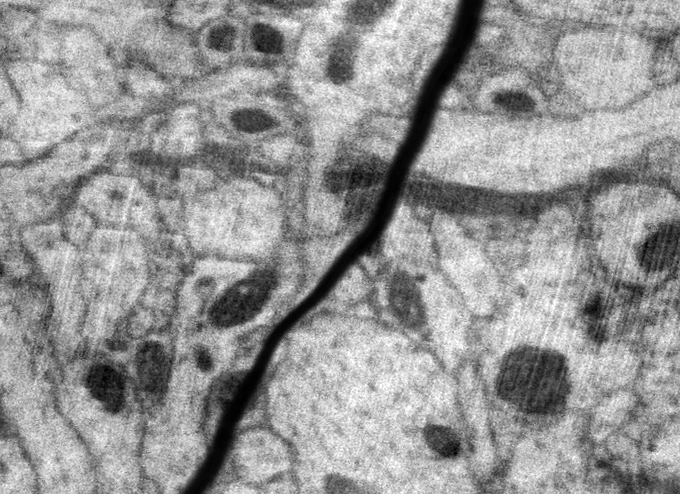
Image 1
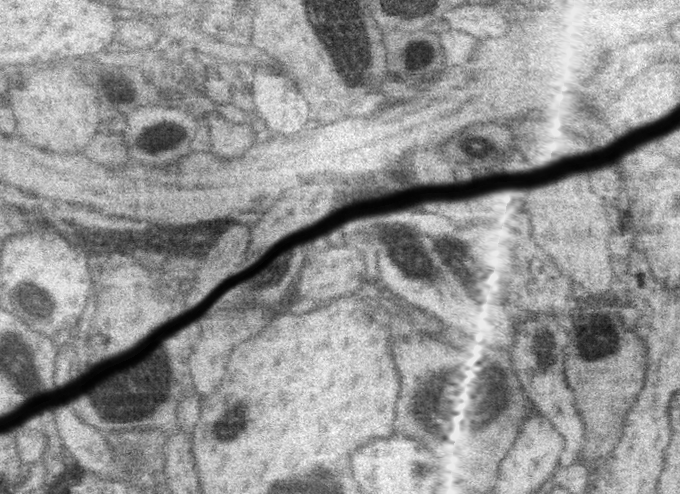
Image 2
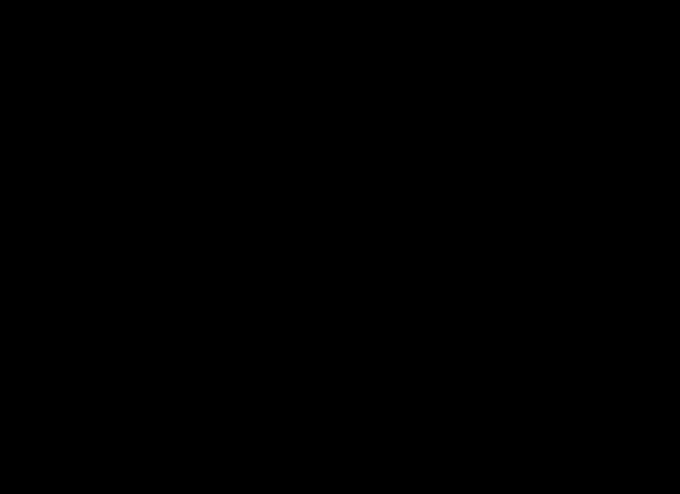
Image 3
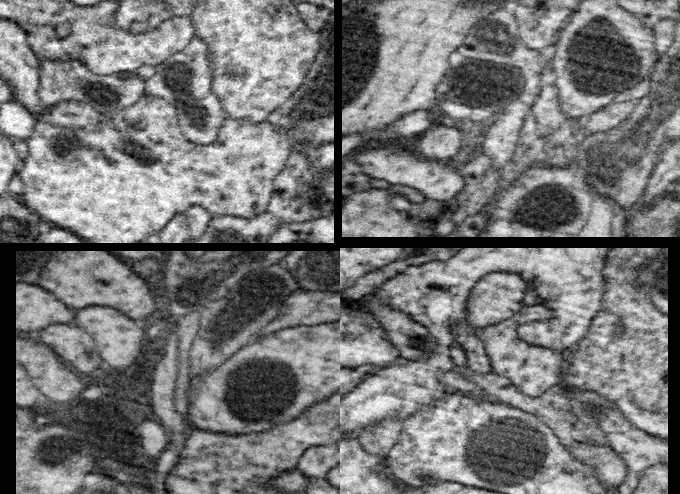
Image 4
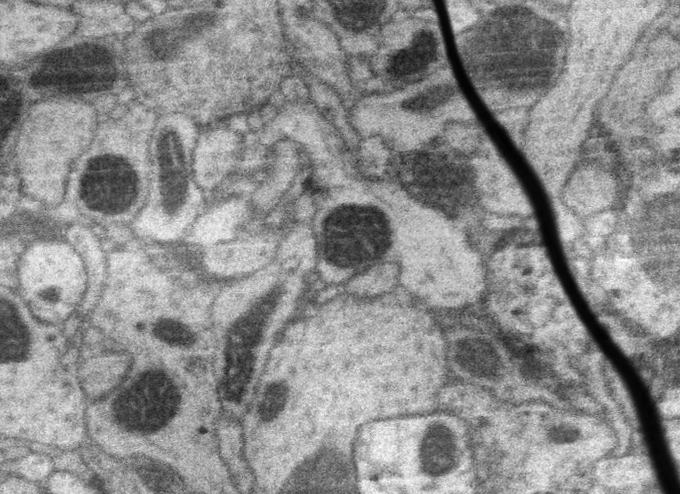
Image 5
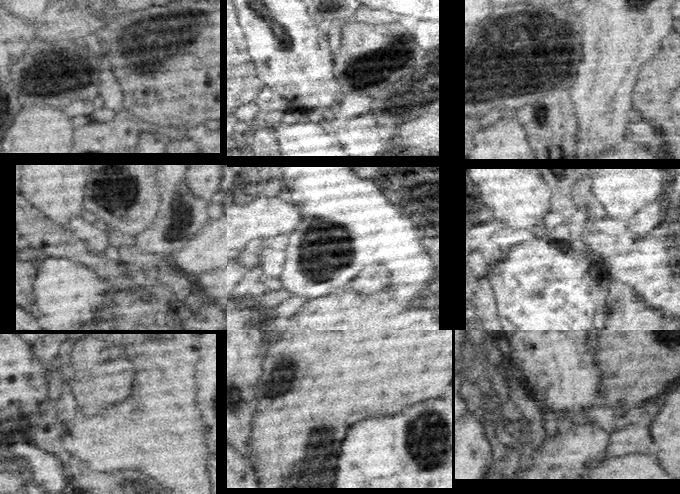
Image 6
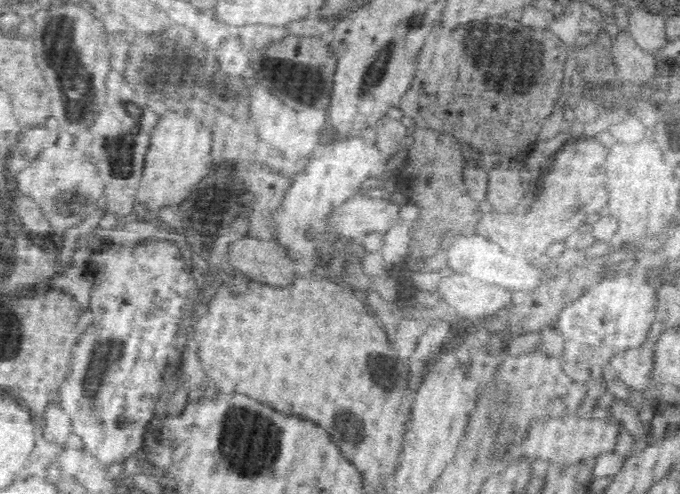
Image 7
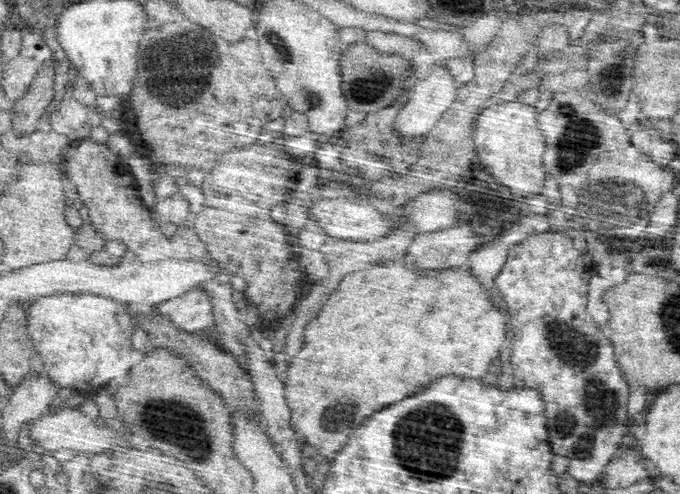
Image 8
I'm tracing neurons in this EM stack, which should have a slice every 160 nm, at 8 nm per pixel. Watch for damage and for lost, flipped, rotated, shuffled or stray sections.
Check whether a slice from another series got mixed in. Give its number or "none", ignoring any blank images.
4

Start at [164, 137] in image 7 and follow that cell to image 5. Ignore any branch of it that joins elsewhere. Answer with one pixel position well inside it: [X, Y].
[506, 187]

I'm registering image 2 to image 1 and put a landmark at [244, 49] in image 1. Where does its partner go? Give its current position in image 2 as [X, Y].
[443, 61]

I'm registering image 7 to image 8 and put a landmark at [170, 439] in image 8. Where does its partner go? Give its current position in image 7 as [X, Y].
[509, 439]

